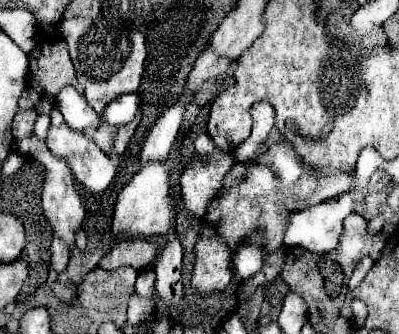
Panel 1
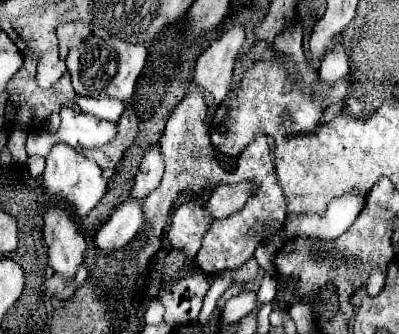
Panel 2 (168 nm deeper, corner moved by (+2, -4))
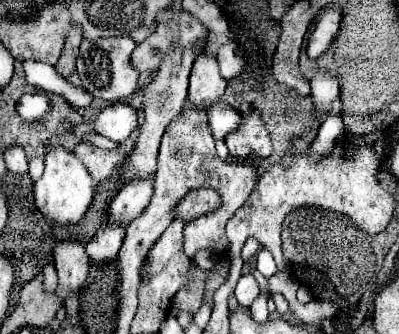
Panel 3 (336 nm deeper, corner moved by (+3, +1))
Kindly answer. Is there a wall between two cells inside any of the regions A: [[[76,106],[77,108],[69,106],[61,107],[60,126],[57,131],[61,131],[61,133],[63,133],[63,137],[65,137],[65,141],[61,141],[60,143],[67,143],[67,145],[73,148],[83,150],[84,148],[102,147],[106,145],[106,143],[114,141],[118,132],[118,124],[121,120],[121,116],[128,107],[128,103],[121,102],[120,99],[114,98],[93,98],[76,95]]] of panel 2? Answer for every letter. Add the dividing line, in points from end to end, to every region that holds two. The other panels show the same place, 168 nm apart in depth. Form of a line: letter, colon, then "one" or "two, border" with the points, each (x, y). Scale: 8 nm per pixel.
A: two, border (76, 108), (88, 112), (99, 119), (117, 124)

